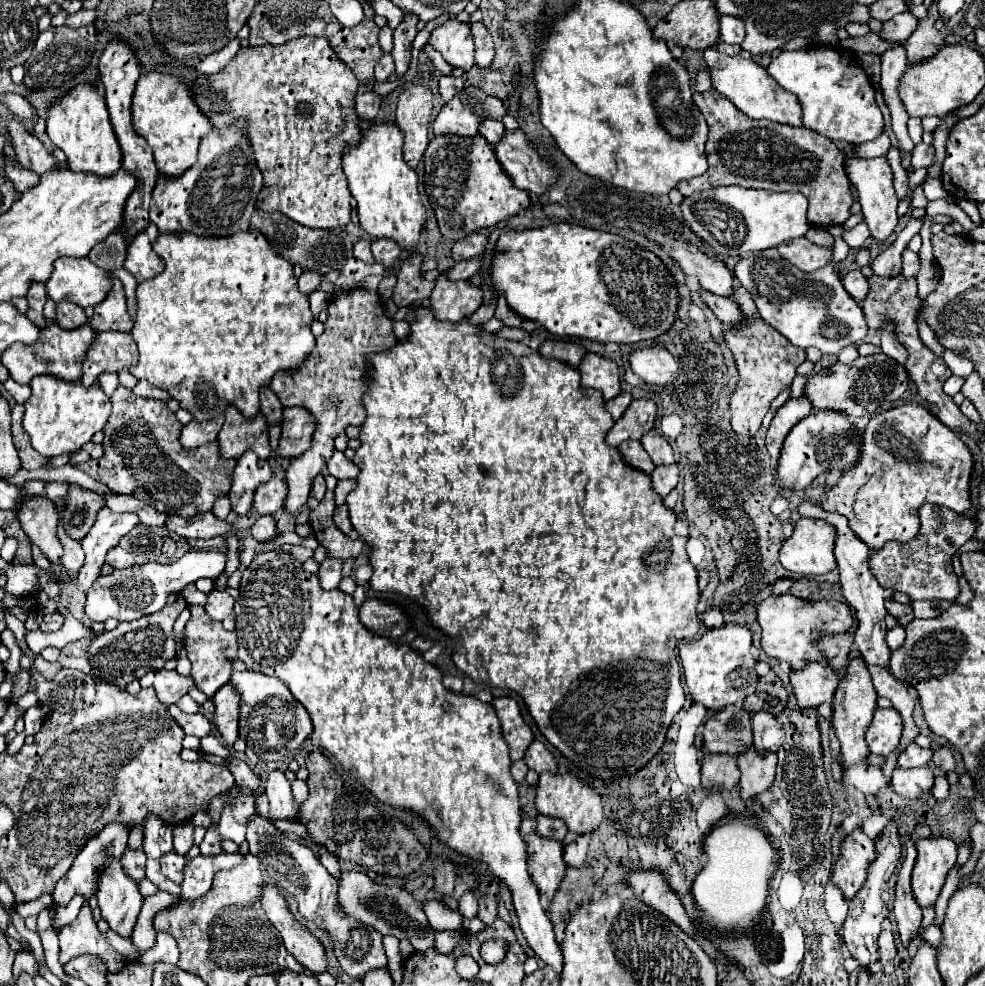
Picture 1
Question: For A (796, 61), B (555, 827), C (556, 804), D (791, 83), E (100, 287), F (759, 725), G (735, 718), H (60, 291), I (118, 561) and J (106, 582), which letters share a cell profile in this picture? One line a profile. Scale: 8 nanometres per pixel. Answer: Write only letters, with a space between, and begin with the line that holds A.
A D
B
C
E H
F
G
I
J

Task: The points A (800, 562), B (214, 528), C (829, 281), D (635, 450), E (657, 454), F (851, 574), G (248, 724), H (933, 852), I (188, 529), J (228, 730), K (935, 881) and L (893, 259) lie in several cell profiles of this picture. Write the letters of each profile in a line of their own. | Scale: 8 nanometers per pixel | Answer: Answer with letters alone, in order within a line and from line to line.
A
B I
C
D
E
F
G
H K
J
L

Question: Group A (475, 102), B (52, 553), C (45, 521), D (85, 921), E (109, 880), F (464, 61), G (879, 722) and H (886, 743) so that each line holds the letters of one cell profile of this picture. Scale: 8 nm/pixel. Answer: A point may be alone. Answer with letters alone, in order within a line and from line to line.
A
B C
D
E
F
G H

